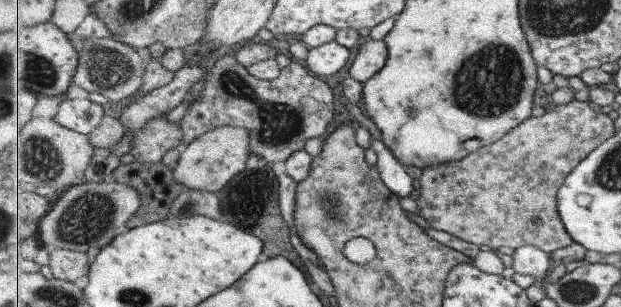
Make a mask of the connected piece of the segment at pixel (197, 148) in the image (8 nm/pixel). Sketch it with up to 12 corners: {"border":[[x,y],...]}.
{"border":[[219,126],[181,149],[175,180],[218,193],[247,168],[251,132]]}

